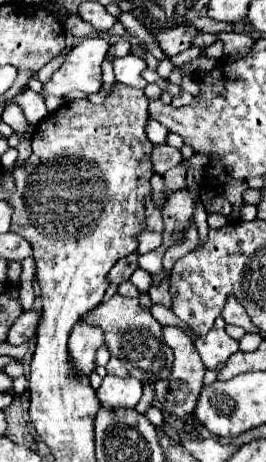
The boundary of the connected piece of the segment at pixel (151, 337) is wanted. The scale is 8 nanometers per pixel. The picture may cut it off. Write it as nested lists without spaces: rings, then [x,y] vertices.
[[[113,295],[109,301],[97,305],[97,309],[91,309],[81,321],[89,325],[97,325],[103,331],[105,347],[109,353],[121,361],[125,361],[125,367],[131,377],[137,377],[141,383],[155,383],[159,379],[167,379],[171,373],[171,351],[163,341],[163,327],[159,321],[153,319],[149,311],[143,311],[139,307],[137,299],[127,299],[121,295]]]

